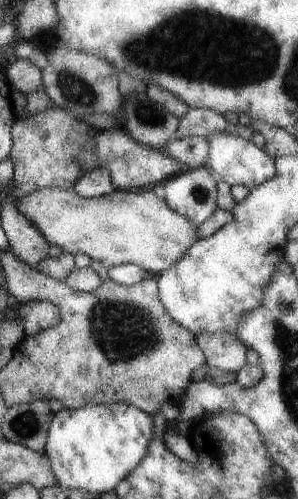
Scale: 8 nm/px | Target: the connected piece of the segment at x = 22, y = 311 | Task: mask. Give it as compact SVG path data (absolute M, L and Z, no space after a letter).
M30 301L21 304L17 318L22 320L26 337L37 335L61 321L58 307L48 301Z

